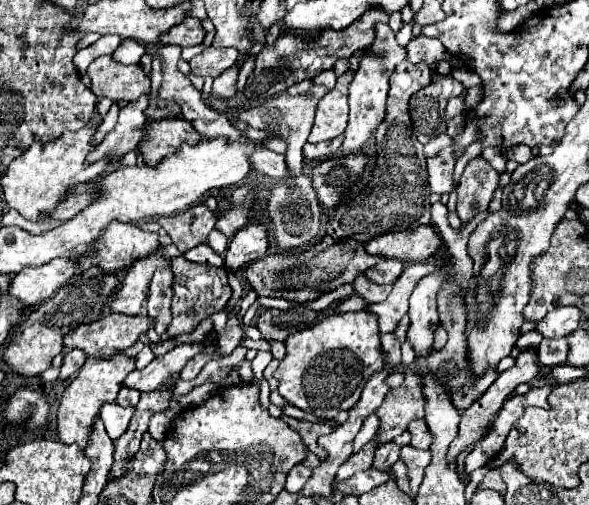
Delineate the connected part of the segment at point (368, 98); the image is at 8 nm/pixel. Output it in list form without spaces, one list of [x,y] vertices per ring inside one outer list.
[[[387,23],[375,25],[375,31],[377,31],[375,45],[371,45],[371,53],[361,59],[361,65],[355,71],[355,79],[349,85],[349,123],[345,129],[345,141],[341,145],[343,155],[349,155],[361,149],[367,143],[367,139],[377,131],[377,127],[383,123],[385,111],[387,111],[385,103],[389,93],[389,77],[395,65],[407,57],[405,49],[395,41],[395,33]]]

